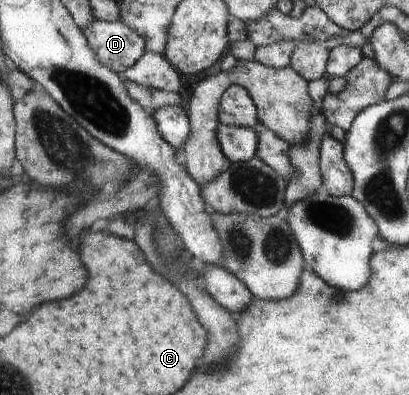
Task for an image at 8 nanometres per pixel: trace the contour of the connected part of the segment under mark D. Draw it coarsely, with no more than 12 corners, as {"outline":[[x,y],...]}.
{"outline":[[120,20],[80,28],[98,61],[119,74],[146,53]]}

